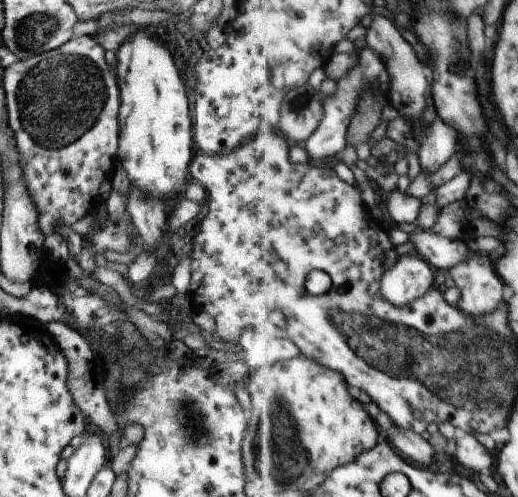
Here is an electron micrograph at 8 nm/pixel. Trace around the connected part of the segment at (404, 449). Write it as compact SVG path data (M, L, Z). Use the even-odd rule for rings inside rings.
M393 425L388 436L392 446L395 446L400 454L405 454L418 463L429 465L434 460L434 456L438 455L439 451L430 444L429 439L425 440L416 432L408 432L404 428Z

